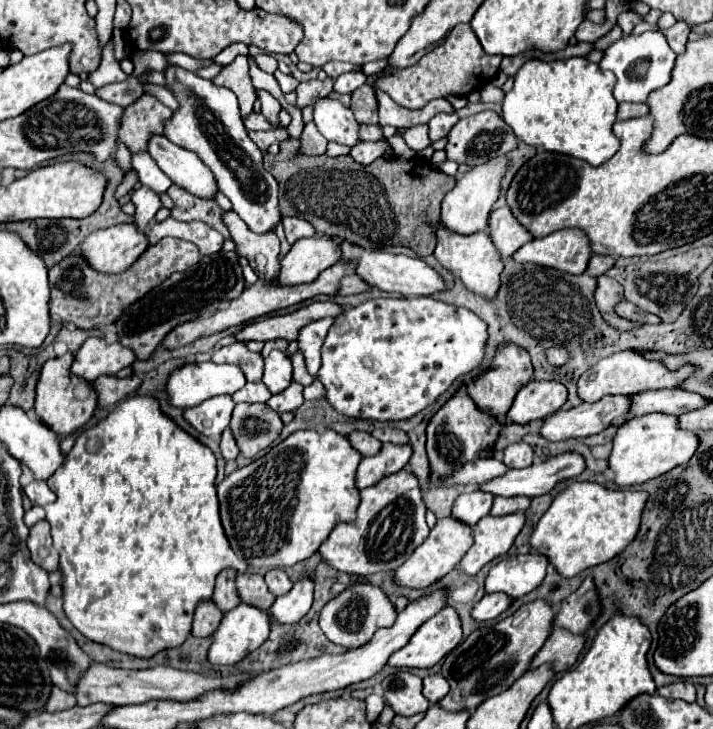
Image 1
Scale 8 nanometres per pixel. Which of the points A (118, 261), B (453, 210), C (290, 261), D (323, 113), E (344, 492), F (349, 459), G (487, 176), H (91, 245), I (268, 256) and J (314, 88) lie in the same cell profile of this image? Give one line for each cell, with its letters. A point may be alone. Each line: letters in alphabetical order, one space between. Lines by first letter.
A H
B G
C
D
E F
I
J

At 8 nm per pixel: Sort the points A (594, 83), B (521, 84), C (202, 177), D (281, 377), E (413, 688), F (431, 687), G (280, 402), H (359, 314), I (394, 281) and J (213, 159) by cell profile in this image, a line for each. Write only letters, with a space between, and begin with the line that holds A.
A B
C
D
E
F
G
H
I
J

